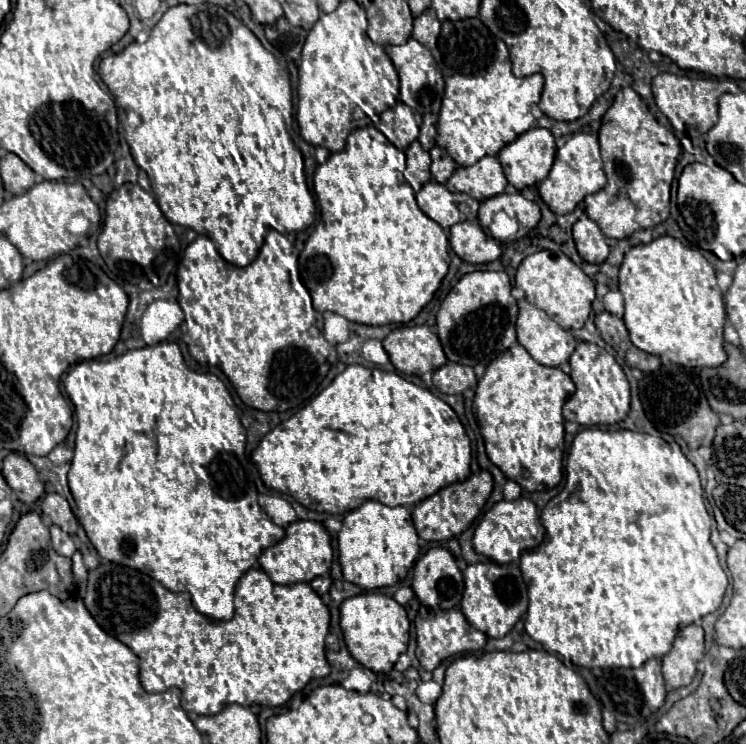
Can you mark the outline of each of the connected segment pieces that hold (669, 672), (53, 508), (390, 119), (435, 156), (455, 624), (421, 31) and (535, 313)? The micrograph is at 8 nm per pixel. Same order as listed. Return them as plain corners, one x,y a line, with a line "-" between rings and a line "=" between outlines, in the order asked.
690,624
690,626
684,626
676,638
674,638
674,644
672,644
672,650
662,658
662,674
664,674
664,680
670,688
682,688
682,686
688,686
696,674
696,664
704,658
704,630
696,624
=
56,492
46,494
42,500
42,512
46,516
50,516
52,524
60,526
64,532
68,532
72,536
76,534
78,520
76,520
76,516
74,516
74,512
72,512
72,508
64,496
60,496
=
398,102
396,106
392,106
380,114
378,130
398,150
404,150
408,144
412,144
418,138
419,124
416,124
412,110
404,102
=
434,146
432,150
430,150
430,156
432,156
432,178
436,180
436,182
440,182
440,184
444,184
450,176
452,176
452,172
456,170
456,162
450,158
450,154
444,150
444,148
440,148
440,146
=
422,606
418,610
414,626
416,626
416,642
418,642
416,658
418,658
418,662
424,670
434,670
448,656
454,656
454,654
460,654
460,652
480,650
480,648
484,648
484,644
488,640
484,632
480,632
480,630
476,630
468,624
468,620
464,618
460,608
434,610
434,608
=
432,8
424,10
418,18
414,18
411,37
420,40
420,44
432,48
438,40
438,34
440,34
440,22
=
526,300
518,302
520,314
516,320
516,336
530,356
544,366
566,364
576,348
574,336
558,326
544,310

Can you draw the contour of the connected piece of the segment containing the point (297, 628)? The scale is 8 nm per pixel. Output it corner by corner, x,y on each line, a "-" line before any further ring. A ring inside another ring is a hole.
100,560
100,566
94,570
88,570
88,590
86,590
86,598
84,604
88,608
88,612
92,614
92,618
114,638
118,638
120,642
124,642
138,658
140,658
139,678
141,685
144,686
146,692
164,692
170,686
176,686
182,690
182,708
186,712
196,712
196,714
218,714
226,704
242,704
242,706
250,706
250,704
270,704
270,706
282,706
294,692
300,692
312,678
324,678
330,674
330,666
326,660
326,634
328,634
328,624
330,624
330,612
324,606
324,602
318,598
318,594
310,588
310,584
290,584
290,586
280,586
274,584
264,570
260,568
250,568
236,586
236,616
228,622
214,622
208,616
200,614
194,606
188,592
170,592
166,590
160,582
152,580
148,574
142,574
134,568
128,566
120,566
120,564
112,564
106,560

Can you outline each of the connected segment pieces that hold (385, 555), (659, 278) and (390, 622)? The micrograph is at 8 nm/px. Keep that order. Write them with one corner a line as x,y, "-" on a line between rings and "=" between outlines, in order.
368,500
342,520
342,530
338,532
338,560
344,578
360,588
374,590
398,584
414,566
418,552
420,546
412,516
404,506
390,508
378,500
=
658,236
650,244
630,248
618,274
620,292
626,300
623,320
636,348
666,356
674,364
720,366
726,360
722,328
726,310
716,274
699,248
682,244
672,236
=
366,592
352,596
340,606
340,628
350,656
372,672
390,672
394,662
408,646
410,622
404,606
386,594

